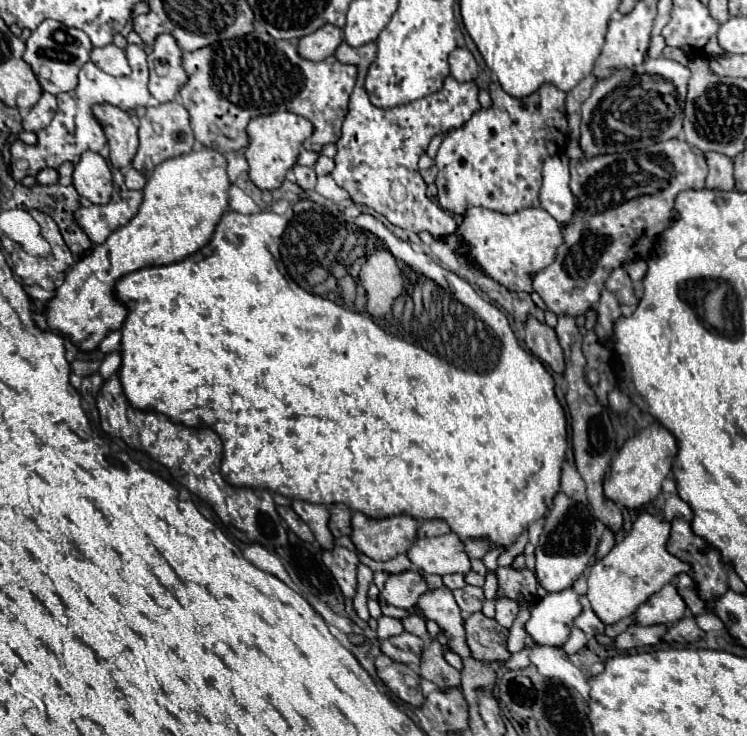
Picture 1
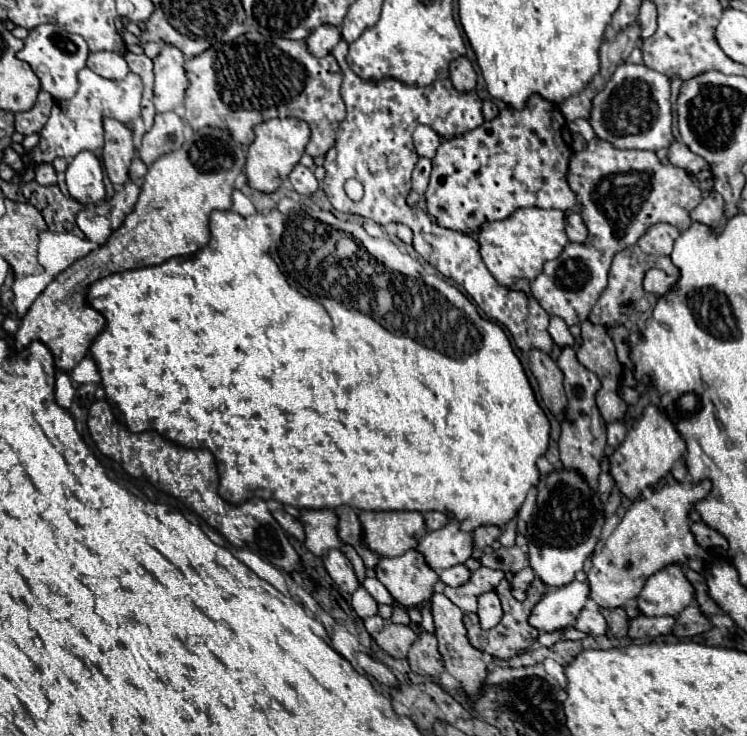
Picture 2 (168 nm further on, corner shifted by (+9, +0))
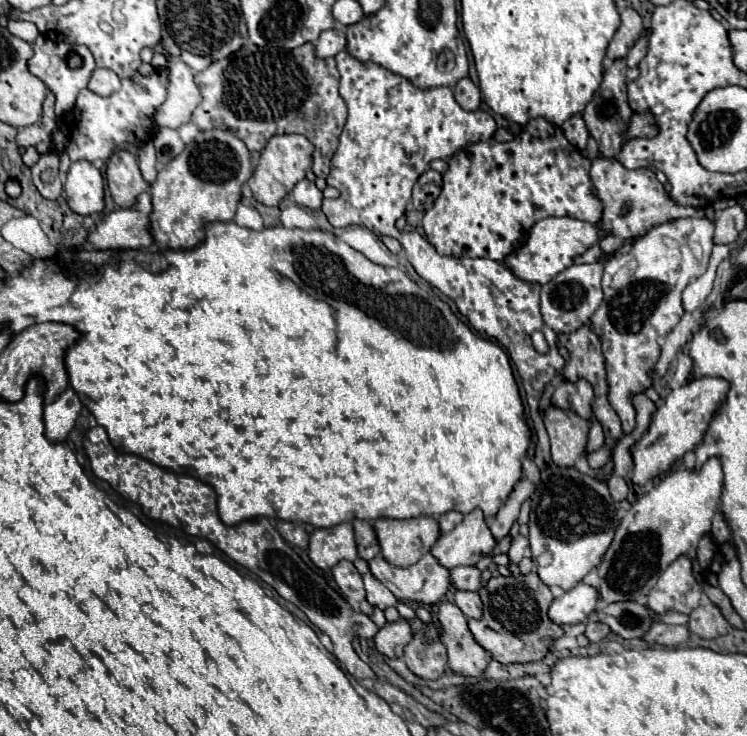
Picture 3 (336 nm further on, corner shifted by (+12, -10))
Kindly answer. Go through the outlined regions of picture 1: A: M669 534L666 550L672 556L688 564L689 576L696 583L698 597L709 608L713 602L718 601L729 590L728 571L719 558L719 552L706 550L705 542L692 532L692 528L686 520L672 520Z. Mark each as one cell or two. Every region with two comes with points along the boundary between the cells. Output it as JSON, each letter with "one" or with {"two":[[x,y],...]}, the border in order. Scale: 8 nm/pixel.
{"A":"one"}

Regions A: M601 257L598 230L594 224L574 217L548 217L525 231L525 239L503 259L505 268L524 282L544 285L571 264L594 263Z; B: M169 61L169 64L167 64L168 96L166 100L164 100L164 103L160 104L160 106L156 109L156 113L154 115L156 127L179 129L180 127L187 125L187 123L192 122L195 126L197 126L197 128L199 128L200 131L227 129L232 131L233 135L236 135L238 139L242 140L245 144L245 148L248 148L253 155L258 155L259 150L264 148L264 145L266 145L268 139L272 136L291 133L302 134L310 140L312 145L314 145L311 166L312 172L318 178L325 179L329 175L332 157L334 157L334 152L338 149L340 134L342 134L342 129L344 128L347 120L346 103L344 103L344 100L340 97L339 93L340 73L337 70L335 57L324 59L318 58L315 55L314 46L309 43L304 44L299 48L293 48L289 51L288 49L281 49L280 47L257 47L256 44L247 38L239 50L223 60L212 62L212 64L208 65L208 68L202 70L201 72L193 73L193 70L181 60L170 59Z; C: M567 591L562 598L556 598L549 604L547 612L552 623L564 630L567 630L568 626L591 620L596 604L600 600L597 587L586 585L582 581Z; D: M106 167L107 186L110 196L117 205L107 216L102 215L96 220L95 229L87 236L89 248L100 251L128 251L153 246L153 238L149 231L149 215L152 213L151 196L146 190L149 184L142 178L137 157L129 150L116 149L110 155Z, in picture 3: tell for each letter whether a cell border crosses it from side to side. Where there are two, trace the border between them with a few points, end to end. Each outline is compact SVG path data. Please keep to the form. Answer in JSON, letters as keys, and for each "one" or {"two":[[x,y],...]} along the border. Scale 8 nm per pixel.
{"A":{"two":[[598,243],[590,245],[583,252],[579,253],[572,260],[573,263]]},"B":{"two":[[193,73],[193,81],[199,90],[200,100],[190,114],[191,121]]},"C":"one","D":{"two":[[146,192],[141,192],[126,207],[116,206]]}}

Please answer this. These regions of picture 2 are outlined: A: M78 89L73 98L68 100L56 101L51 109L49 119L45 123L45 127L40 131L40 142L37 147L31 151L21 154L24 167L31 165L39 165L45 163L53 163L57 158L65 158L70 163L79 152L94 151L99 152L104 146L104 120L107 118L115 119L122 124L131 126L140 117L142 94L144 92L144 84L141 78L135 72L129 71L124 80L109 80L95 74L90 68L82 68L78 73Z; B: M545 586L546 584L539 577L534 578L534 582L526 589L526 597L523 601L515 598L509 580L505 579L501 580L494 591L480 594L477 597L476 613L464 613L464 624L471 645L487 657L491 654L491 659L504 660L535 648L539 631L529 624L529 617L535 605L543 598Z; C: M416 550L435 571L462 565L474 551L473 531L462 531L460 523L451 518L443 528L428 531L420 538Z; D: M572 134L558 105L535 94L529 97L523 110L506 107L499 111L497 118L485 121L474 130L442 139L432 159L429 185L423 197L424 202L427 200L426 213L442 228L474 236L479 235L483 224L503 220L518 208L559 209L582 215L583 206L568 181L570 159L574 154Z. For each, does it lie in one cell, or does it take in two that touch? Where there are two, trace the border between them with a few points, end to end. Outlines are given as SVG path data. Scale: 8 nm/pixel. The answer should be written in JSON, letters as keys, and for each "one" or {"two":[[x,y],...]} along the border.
{"A":"one","B":{"two":[[494,590],[499,597],[502,610],[500,620],[492,627],[484,629],[476,612]]},"C":"one","D":"one"}

